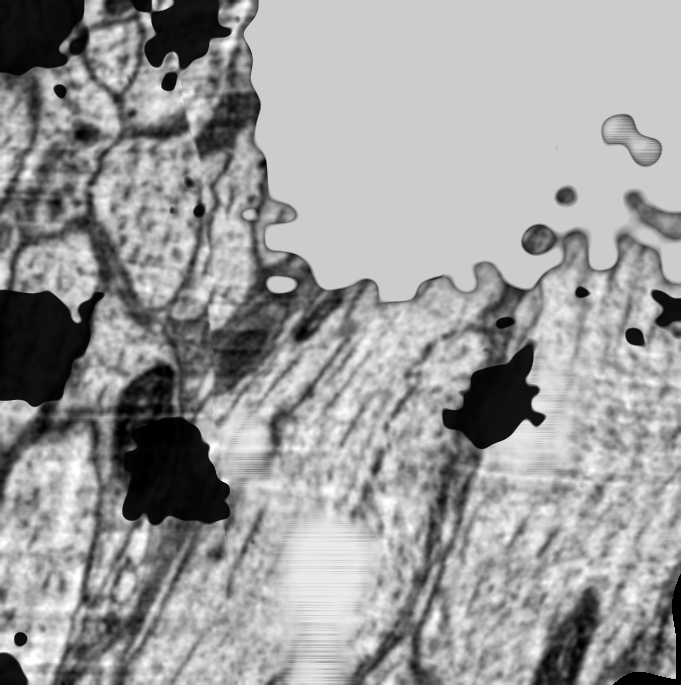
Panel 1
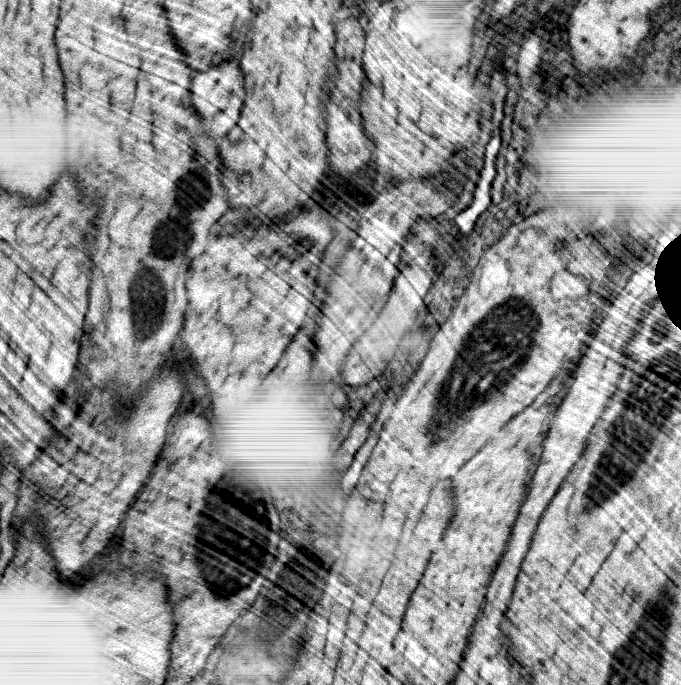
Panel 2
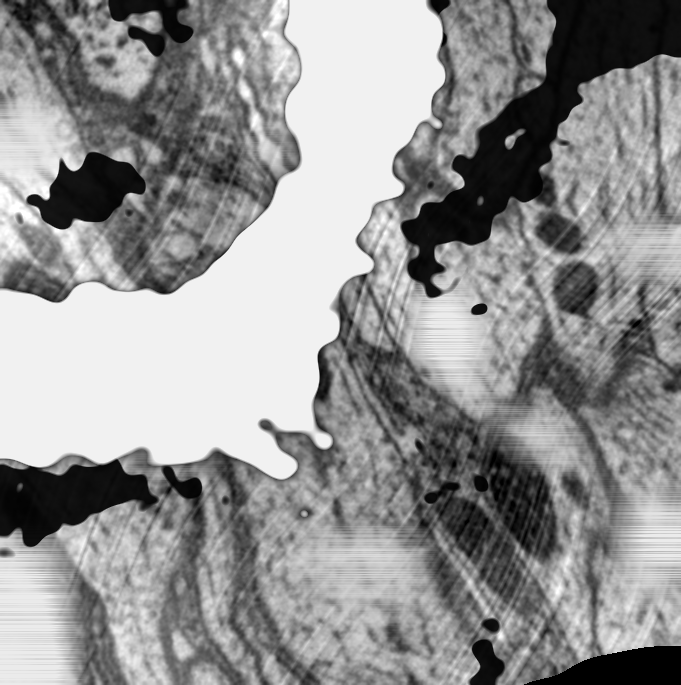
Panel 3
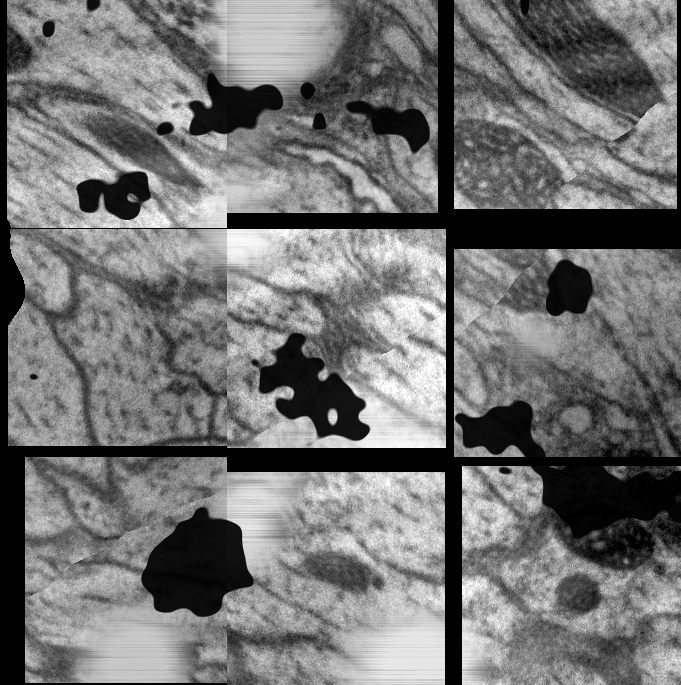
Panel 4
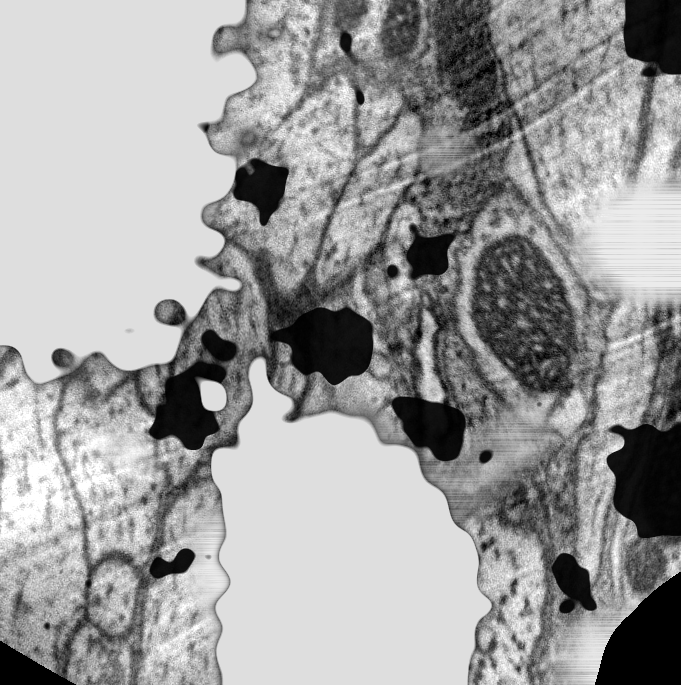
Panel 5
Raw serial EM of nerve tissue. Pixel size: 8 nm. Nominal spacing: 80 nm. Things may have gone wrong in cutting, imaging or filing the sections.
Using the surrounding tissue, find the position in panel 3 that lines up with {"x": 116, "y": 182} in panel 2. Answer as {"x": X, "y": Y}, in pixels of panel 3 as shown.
{"x": 612, "y": 186}

